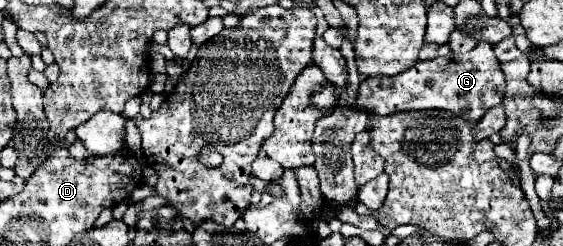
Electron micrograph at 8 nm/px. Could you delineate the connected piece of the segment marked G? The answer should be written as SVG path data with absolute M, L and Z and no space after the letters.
M477 43L477 47L465 55L447 55L429 61L417 61L411 69L393 77L369 77L359 85L357 93L359 109L377 115L391 115L397 111L417 111L417 109L443 109L451 111L457 117L463 117L465 121L479 121L491 107L502 102L506 87L500 63L497 63L493 52L489 43Z

